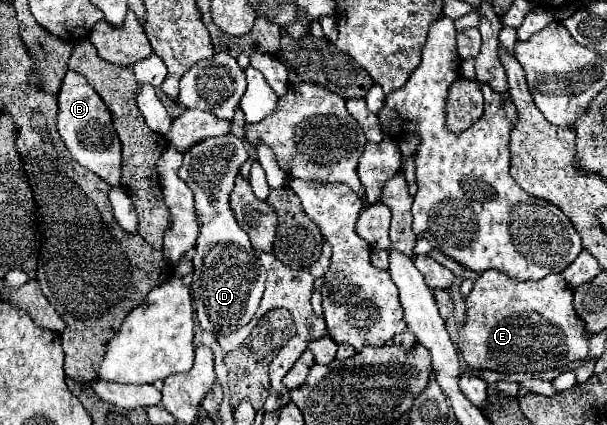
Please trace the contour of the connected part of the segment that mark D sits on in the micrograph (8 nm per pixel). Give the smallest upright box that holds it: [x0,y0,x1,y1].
[178,134,266,332]

